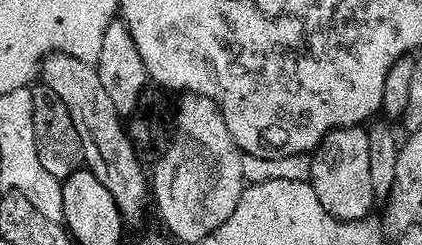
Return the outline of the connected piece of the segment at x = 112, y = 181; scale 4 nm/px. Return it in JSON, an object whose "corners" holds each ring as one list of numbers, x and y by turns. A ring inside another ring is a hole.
{"corners":[[49,54,43,59,39,77,43,85,50,87,61,98,62,104,70,108,74,128,78,128,78,136,82,136,84,166,98,176,110,196,114,196,120,215,129,223,138,221,144,214,144,201,150,198,150,178,147,173,144,175,145,163,137,156,128,138,125,121,111,103,95,65,74,56]]}

